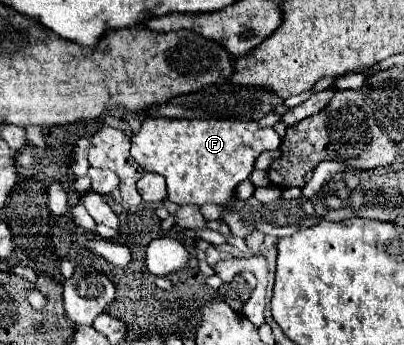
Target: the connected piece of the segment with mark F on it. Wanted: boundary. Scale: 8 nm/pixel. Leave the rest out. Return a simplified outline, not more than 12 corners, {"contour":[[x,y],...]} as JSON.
{"contour":[[145,117],[131,157],[177,205],[223,205],[273,127]]}

